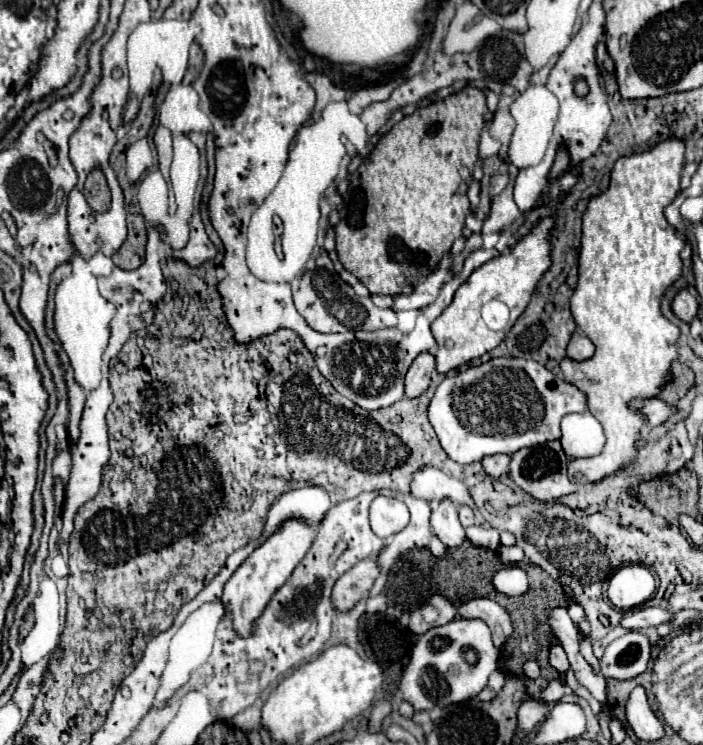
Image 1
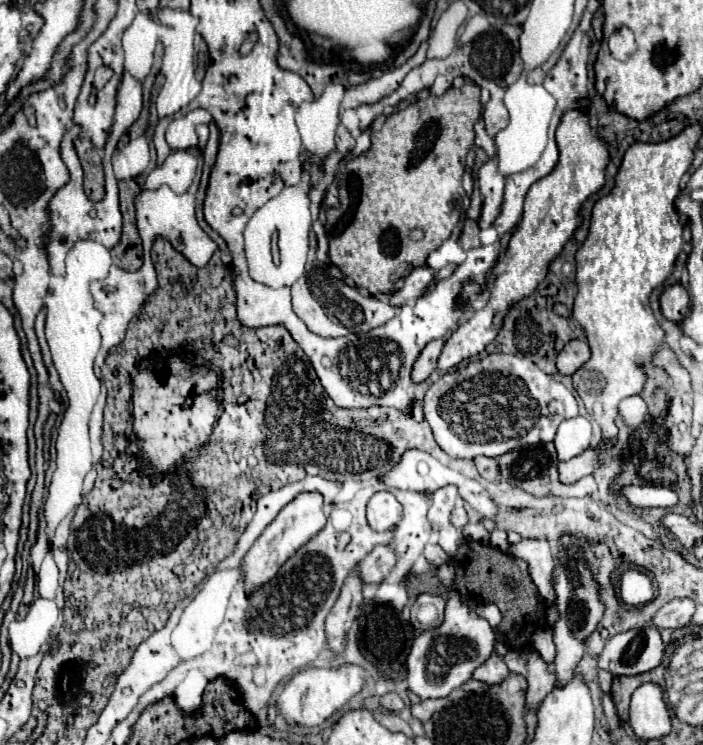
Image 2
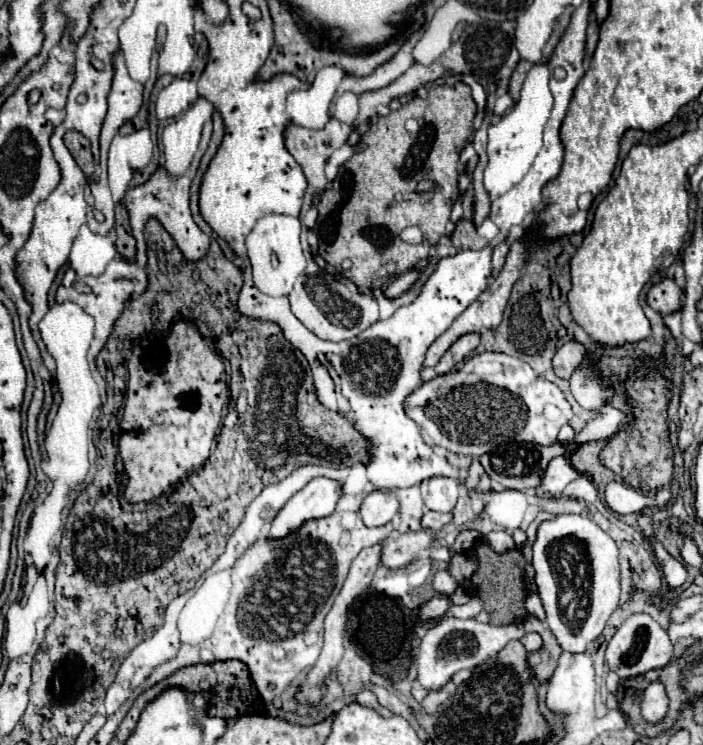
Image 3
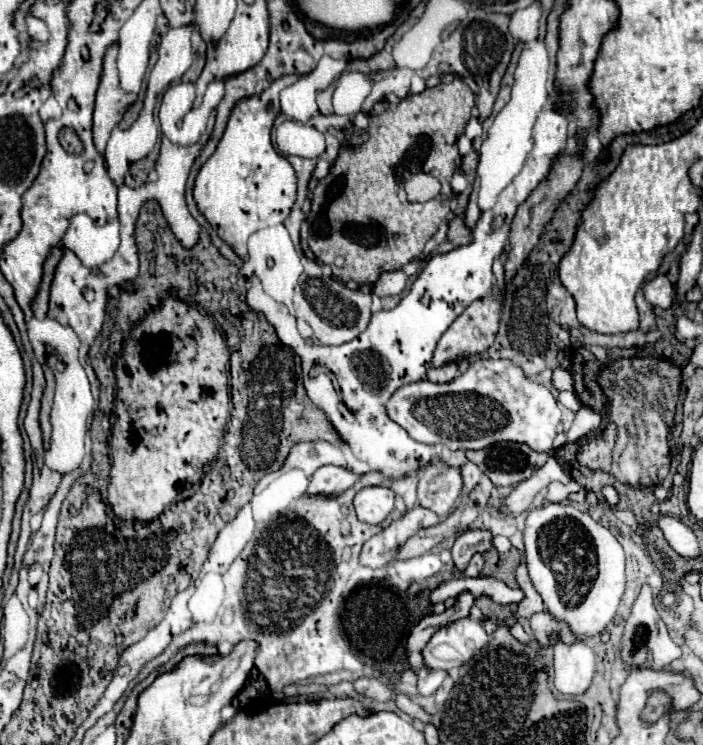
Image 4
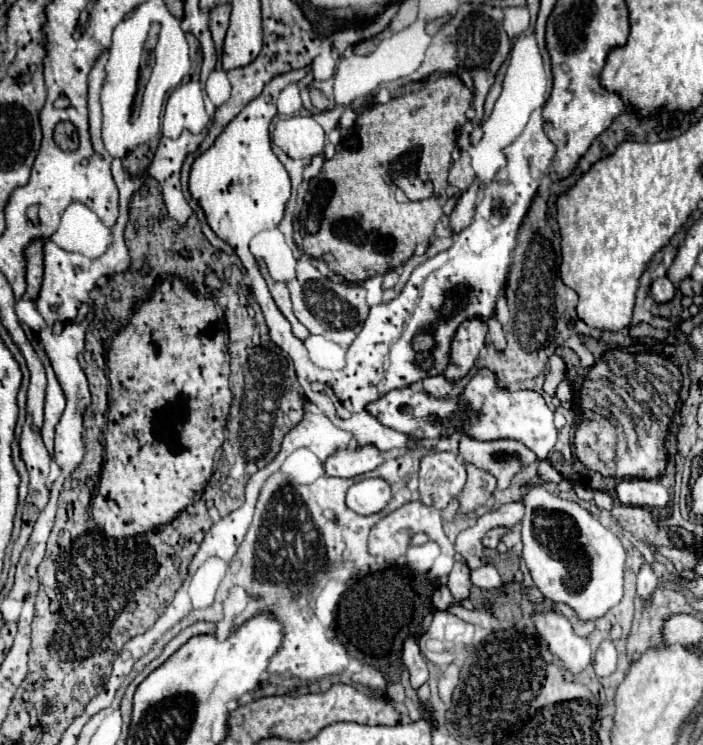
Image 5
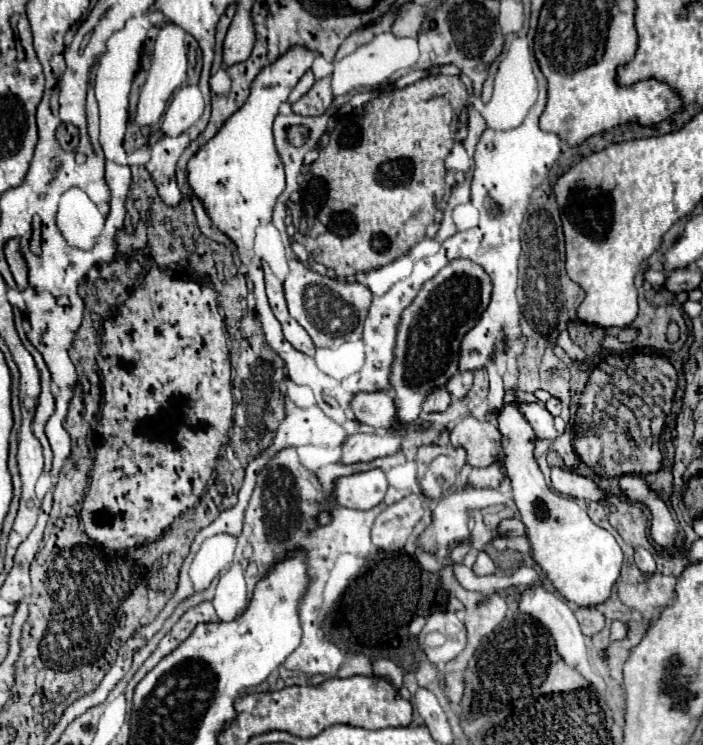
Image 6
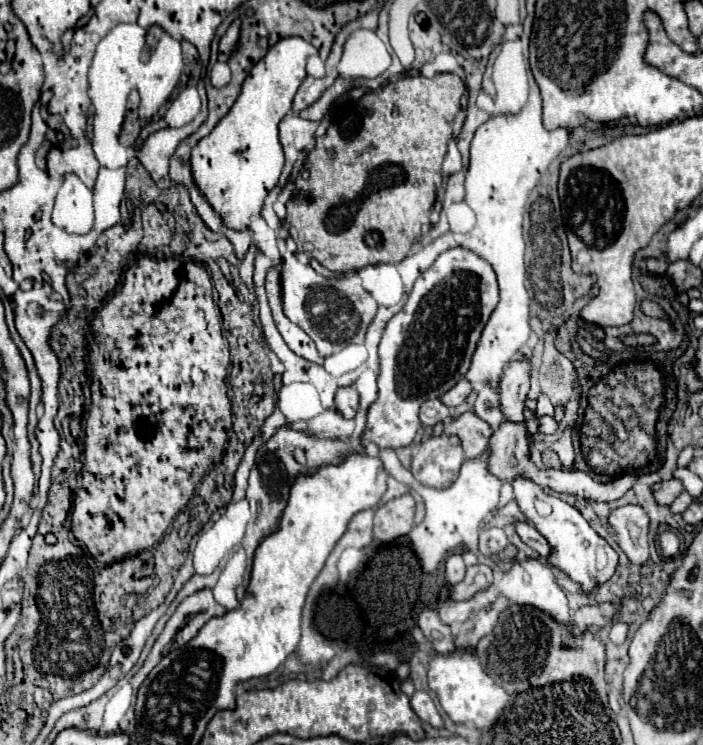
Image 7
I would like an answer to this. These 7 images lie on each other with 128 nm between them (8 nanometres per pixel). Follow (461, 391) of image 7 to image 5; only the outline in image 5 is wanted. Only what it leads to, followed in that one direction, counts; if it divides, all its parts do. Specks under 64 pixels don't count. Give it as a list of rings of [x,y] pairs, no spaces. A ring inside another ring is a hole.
[[[480,316],[472,320],[464,320],[450,344],[450,362],[444,370],[444,376],[454,382],[468,374],[468,370],[474,366],[474,360],[478,358],[480,350],[486,344],[488,324],[486,320],[480,320]]]

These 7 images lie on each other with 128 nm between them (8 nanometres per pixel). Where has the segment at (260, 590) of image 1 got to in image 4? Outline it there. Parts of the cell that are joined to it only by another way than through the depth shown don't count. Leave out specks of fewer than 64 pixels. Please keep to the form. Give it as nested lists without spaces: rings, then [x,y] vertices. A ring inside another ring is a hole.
[[[322,466],[318,468],[312,478],[310,484],[306,488],[306,494],[310,496],[340,496],[342,492],[346,492],[360,476],[352,474],[346,468],[338,468],[338,466]]]

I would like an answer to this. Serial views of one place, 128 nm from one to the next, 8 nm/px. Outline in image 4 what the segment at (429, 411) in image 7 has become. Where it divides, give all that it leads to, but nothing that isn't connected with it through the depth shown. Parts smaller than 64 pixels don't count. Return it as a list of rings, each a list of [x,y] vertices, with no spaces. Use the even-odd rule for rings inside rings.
[[[448,362],[440,368],[430,368],[428,370],[428,380],[432,380],[432,382],[450,382],[450,380],[456,378],[456,374],[458,374],[458,364]]]

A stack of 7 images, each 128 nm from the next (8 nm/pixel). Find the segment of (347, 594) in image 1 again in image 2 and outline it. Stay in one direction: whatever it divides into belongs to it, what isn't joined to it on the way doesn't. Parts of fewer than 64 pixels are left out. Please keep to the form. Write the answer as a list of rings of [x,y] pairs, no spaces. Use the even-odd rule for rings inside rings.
[[[376,546],[358,564],[358,572],[360,572],[360,578],[364,580],[364,584],[378,584],[390,574],[394,564],[396,564],[394,552],[388,546]]]

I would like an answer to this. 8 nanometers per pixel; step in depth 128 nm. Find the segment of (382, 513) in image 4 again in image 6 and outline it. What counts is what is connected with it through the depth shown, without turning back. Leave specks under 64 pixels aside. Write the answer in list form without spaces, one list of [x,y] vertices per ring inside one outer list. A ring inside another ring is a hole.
[[[374,468],[370,472],[360,472],[344,476],[336,482],[336,502],[344,508],[370,510],[384,500],[388,482],[382,470]]]

